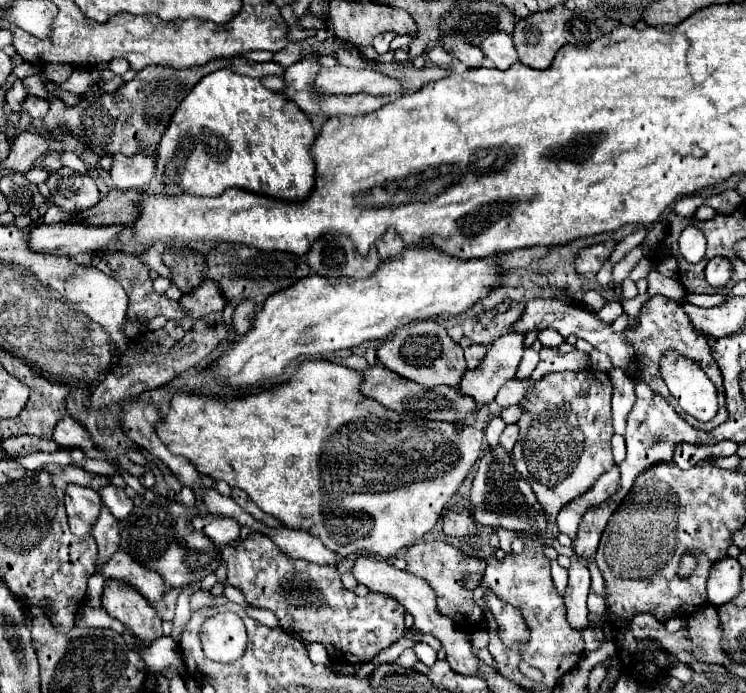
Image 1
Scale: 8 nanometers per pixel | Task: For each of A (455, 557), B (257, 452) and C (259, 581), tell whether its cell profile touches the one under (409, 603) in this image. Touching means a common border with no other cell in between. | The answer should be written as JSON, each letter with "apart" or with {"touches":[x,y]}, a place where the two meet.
{"A":{"touches":[427,583]},"B":{"touches":[381,559]},"C":{"touches":[391,597]}}

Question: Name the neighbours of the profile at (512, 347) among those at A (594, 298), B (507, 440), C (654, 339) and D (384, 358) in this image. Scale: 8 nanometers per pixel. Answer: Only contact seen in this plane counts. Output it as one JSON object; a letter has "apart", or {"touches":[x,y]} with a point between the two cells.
{"A":"apart","B":"apart","C":{"touches":[517,332]},"D":{"touches":[461,378]}}

